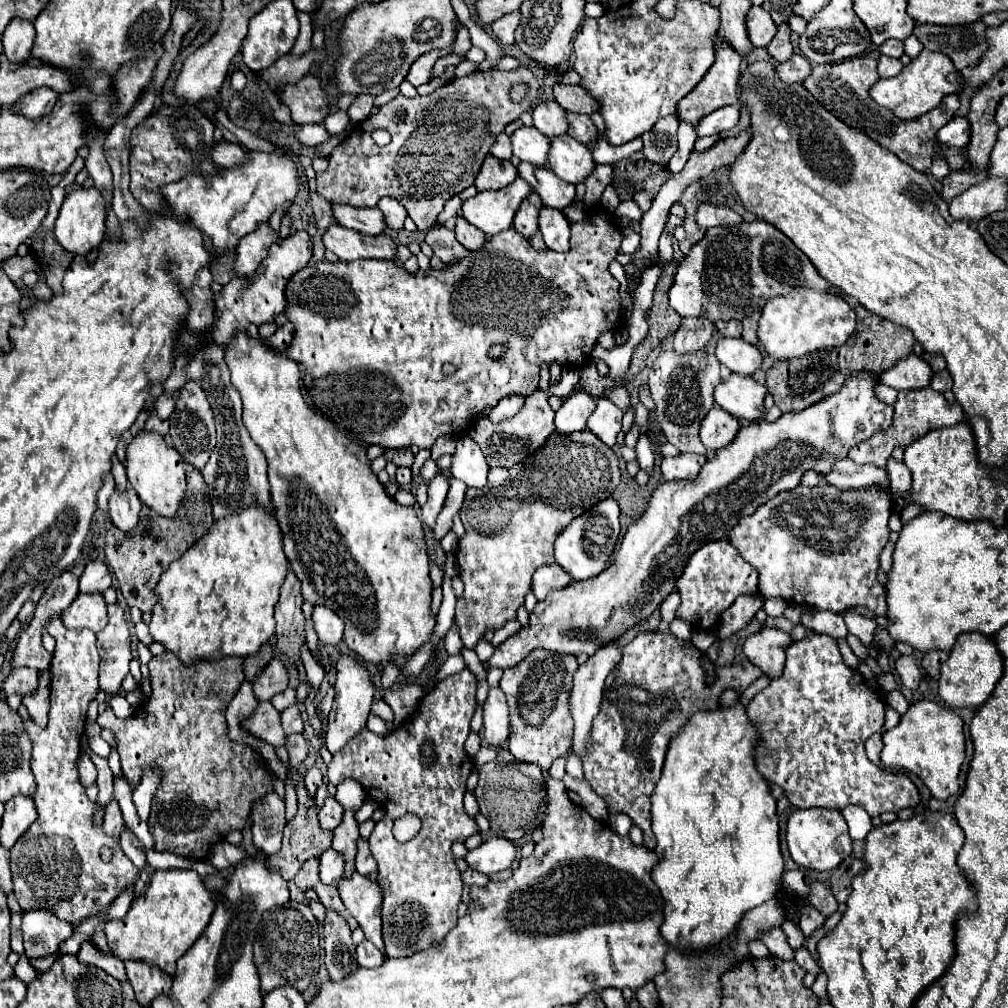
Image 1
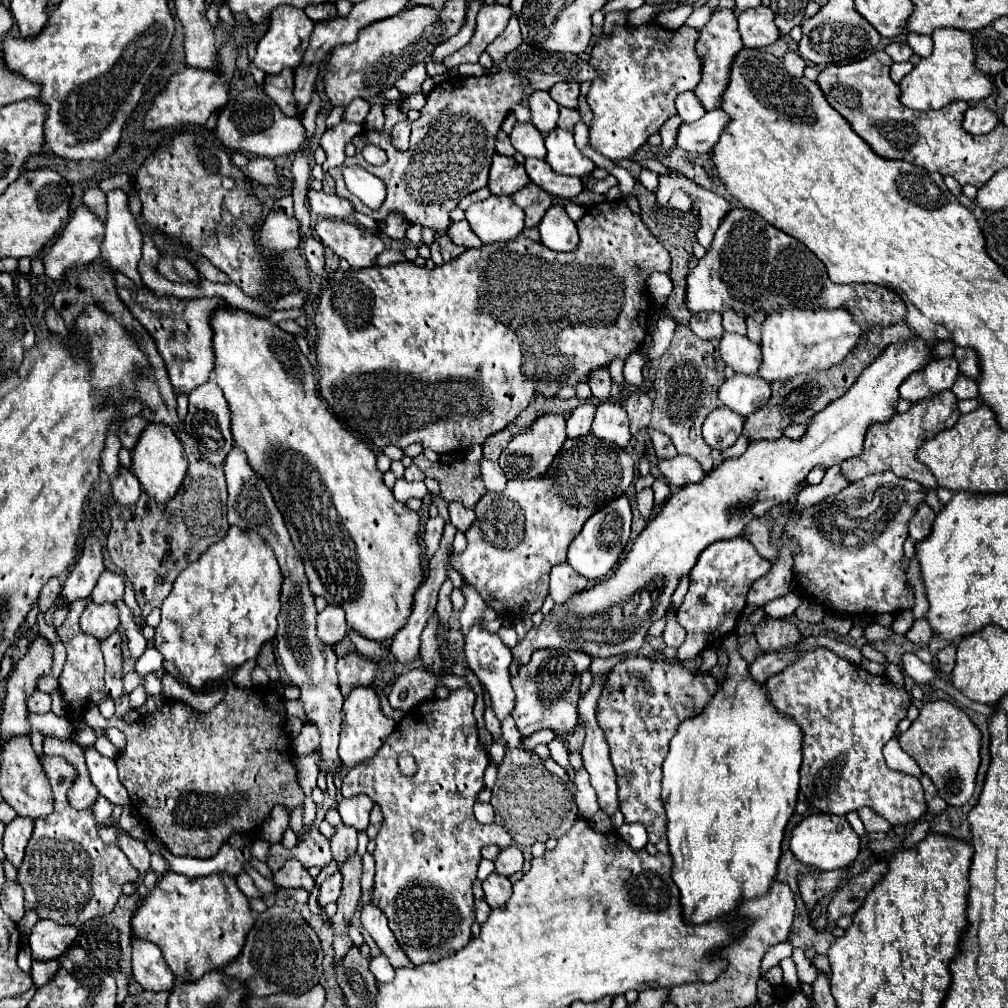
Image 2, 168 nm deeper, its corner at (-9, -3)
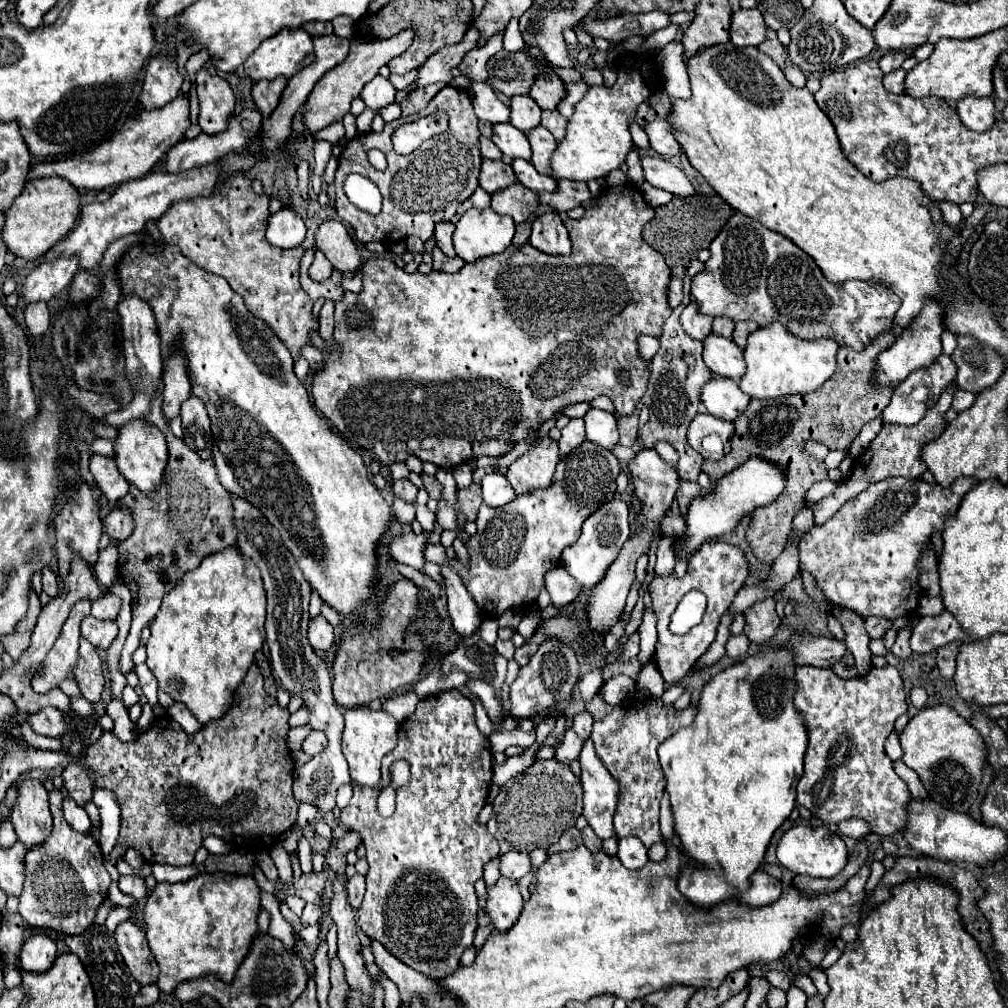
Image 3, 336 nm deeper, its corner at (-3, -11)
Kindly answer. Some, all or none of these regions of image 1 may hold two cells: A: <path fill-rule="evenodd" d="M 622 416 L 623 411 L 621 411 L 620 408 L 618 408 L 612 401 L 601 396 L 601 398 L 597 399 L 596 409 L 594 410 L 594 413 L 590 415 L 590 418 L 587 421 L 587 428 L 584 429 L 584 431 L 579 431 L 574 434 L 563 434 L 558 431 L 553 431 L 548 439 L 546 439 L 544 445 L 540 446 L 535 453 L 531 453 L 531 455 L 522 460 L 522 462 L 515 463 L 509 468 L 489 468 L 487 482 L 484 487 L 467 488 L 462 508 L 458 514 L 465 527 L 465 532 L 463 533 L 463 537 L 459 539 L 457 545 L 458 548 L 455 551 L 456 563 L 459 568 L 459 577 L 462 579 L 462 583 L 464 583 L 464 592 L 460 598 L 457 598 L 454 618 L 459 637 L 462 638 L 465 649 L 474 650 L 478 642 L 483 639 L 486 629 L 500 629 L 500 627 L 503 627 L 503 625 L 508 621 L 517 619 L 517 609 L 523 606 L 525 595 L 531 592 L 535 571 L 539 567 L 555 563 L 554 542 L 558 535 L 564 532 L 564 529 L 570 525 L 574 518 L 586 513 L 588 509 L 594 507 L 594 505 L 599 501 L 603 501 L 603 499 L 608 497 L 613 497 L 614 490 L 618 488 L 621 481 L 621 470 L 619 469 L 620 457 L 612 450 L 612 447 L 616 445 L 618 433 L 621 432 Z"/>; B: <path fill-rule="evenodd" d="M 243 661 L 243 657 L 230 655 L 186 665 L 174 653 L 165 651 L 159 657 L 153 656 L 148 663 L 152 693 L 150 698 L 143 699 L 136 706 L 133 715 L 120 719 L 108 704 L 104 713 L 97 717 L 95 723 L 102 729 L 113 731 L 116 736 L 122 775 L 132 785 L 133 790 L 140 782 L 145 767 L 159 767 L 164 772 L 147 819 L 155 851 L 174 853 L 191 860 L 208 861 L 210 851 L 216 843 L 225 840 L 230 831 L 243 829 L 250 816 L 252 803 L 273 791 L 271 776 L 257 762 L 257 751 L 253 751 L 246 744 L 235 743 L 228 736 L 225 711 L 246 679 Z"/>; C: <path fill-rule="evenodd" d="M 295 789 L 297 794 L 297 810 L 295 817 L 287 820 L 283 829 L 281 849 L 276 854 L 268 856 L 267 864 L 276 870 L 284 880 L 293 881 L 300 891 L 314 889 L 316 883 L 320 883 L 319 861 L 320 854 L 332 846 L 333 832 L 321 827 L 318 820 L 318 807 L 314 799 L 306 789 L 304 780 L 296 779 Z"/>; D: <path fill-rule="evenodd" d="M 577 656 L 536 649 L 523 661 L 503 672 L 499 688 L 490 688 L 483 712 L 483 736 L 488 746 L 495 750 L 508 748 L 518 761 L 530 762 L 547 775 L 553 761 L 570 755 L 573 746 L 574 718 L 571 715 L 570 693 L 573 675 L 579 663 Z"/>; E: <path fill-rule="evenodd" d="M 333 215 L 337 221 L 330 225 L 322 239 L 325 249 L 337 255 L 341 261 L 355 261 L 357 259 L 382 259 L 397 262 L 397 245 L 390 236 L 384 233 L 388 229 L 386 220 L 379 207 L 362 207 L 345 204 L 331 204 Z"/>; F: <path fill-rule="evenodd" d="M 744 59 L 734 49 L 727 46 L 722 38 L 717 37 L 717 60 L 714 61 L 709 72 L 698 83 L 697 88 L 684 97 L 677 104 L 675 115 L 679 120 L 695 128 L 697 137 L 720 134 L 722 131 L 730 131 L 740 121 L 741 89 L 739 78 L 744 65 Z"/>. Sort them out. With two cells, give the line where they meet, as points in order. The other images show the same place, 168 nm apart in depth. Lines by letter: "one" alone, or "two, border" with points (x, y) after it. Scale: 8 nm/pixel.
A: two, border (586, 428), (599, 438), (611, 447)
B: one
C: two, border (319, 856), (315, 855), (308, 858), (299, 867), (291, 878), (292, 880)
D: two, border (498, 688), (504, 694), (508, 707), (509, 735), (506, 742), (507, 747)
E: two, border (337, 223), (372, 236), (383, 233)
F: two, border (738, 105), (721, 106), (706, 114), (694, 127)

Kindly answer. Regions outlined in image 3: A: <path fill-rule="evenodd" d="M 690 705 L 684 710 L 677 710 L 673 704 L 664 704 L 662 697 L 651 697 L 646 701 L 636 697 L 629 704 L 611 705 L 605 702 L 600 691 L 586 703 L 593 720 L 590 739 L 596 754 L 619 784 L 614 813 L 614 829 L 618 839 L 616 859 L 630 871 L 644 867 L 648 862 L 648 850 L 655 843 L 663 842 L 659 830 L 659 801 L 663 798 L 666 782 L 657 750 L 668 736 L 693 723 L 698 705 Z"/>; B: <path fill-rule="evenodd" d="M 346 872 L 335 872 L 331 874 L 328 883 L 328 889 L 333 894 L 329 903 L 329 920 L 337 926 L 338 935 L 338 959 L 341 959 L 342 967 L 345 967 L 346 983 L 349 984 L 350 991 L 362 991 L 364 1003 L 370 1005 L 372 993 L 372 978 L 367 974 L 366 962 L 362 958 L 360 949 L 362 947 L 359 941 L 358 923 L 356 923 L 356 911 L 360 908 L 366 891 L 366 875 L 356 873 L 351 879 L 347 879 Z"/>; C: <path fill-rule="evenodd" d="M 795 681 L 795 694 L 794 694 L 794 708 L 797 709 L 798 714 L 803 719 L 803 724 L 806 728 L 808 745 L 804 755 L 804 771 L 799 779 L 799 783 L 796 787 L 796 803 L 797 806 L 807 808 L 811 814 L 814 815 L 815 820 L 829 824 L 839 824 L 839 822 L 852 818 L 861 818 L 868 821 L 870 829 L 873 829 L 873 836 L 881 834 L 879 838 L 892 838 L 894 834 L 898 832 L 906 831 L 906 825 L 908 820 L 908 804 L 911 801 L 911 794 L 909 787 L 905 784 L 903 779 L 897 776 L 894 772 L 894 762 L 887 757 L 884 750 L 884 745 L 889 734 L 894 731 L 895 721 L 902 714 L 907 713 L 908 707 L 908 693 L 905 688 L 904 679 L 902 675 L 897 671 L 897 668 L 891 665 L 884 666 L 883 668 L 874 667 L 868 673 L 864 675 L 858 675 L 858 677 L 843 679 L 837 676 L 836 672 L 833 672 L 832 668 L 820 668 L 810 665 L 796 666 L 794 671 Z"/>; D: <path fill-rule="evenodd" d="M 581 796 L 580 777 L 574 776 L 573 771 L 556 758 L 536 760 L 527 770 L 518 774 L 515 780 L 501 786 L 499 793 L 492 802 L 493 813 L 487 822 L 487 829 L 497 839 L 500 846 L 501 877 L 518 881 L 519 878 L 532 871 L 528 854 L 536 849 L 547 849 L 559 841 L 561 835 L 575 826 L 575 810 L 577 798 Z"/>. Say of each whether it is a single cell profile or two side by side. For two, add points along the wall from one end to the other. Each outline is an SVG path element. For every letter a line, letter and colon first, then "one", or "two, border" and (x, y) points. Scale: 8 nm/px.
A: two, border (618, 839), (627, 835), (634, 835), (648, 849)
B: two, border (348, 880), (345, 887), (346, 892), (350, 906), (355, 911)
C: one
D: two, border (527, 854), (524, 851), (510, 849), (500, 855)

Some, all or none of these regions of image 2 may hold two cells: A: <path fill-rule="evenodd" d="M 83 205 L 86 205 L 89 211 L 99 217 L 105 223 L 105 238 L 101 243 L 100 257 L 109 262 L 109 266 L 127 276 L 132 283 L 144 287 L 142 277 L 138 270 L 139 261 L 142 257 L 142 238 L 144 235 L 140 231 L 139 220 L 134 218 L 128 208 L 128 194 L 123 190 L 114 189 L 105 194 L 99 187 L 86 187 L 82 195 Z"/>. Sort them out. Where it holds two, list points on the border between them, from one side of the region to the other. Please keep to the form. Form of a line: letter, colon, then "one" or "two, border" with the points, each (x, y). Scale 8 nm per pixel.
A: two, border (106, 194), (107, 215), (105, 222)

